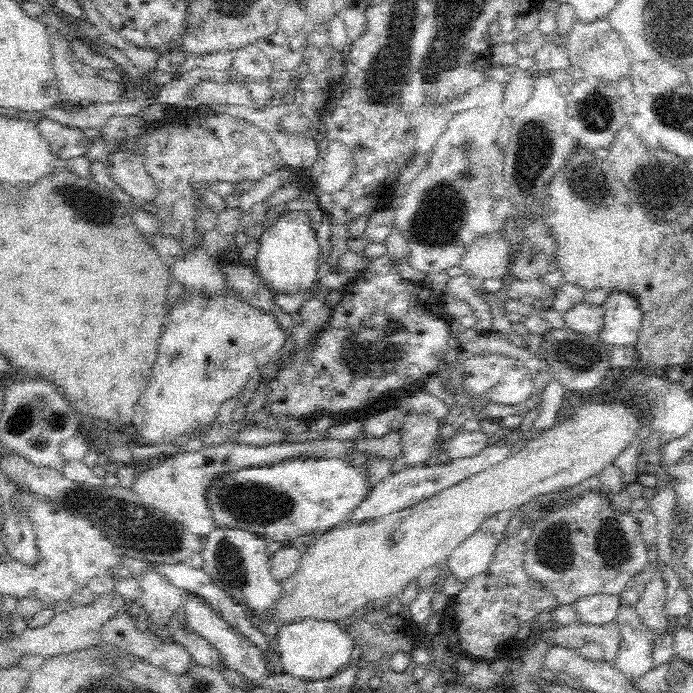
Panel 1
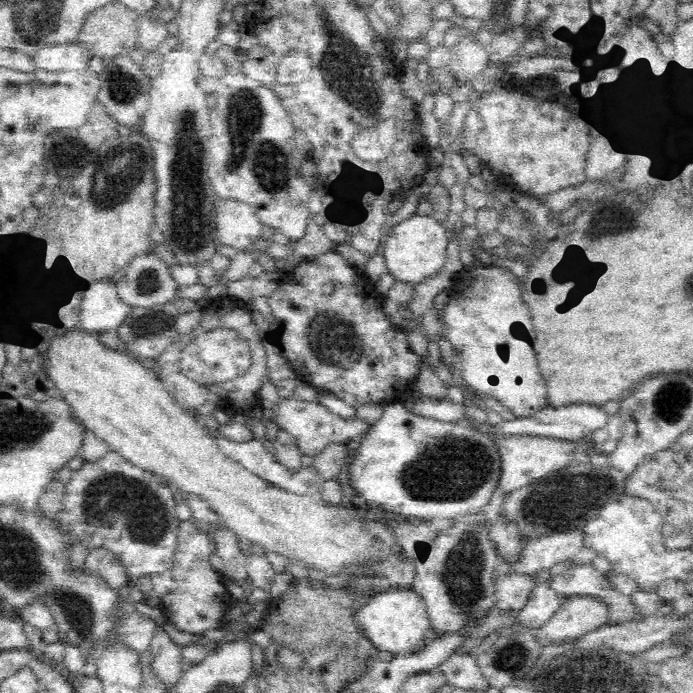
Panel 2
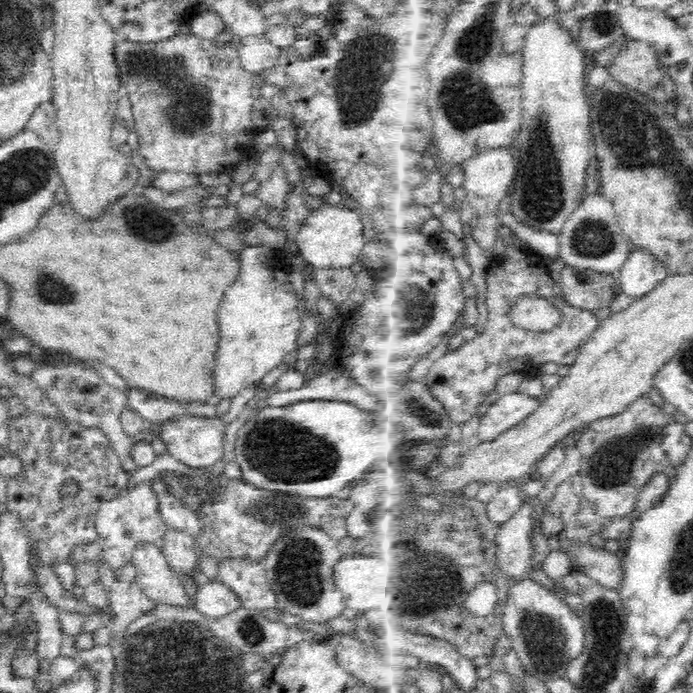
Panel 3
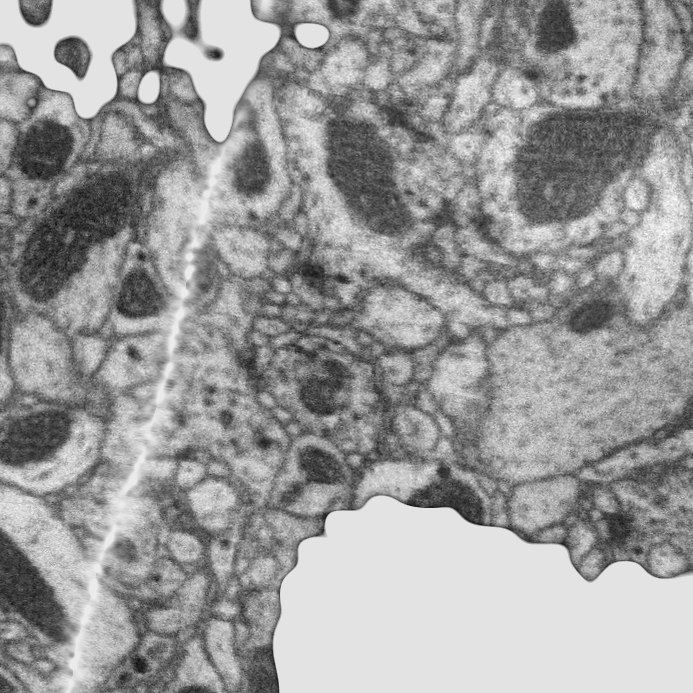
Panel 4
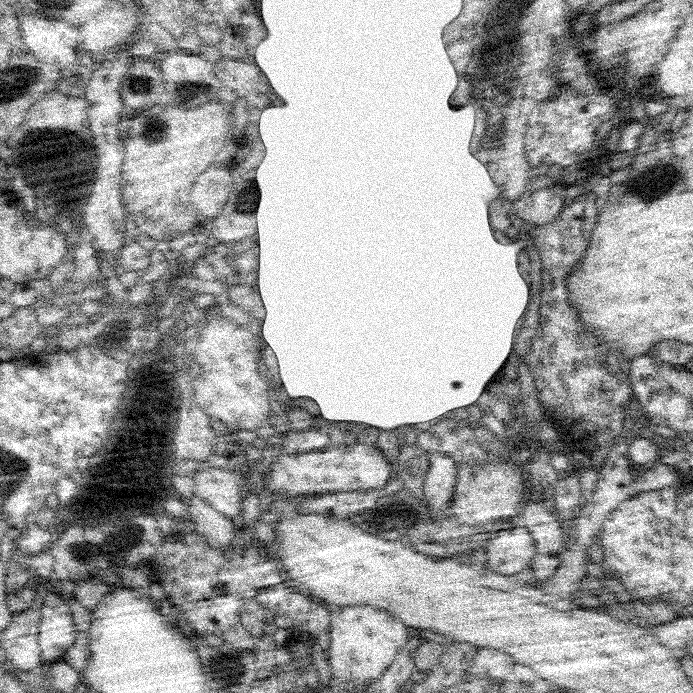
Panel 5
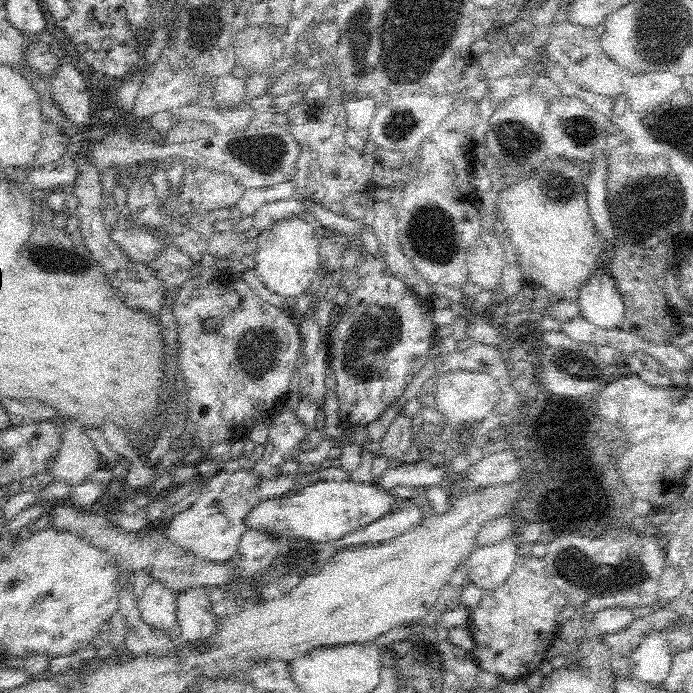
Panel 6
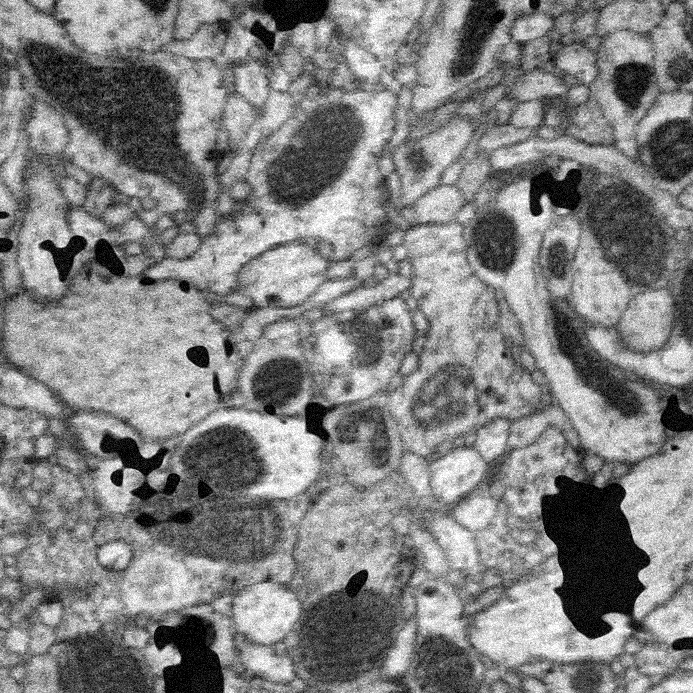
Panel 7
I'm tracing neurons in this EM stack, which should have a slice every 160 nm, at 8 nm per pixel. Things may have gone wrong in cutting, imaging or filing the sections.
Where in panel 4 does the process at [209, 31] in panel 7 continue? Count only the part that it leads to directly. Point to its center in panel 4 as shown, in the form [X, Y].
[512, 89]

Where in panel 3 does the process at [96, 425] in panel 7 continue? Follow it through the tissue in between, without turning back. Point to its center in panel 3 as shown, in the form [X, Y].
[194, 442]

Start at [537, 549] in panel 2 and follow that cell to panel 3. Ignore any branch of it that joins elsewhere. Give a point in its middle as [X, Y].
[176, 517]

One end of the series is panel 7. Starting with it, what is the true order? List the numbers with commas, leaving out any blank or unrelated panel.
7, 4, 3, 2, 1, 6, 5

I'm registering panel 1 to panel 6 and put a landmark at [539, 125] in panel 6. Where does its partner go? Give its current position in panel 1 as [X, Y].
[556, 109]

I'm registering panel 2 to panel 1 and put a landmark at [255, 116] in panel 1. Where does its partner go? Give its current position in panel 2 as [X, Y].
[467, 101]

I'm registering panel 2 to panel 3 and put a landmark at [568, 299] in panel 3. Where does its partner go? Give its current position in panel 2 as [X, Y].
[177, 343]

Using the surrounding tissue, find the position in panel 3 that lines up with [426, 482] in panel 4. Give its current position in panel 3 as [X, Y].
[293, 418]

